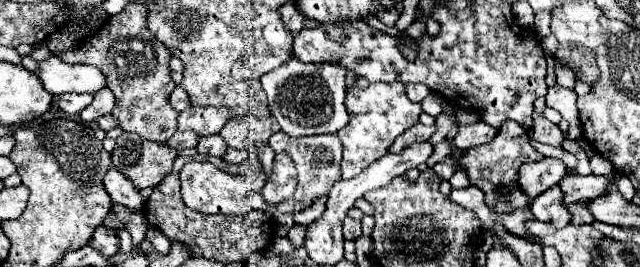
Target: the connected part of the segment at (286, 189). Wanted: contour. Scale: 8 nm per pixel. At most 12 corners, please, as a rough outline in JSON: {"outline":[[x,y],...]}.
{"outline":[[275,155],[261,189],[265,201],[285,201],[297,187],[289,155]]}

